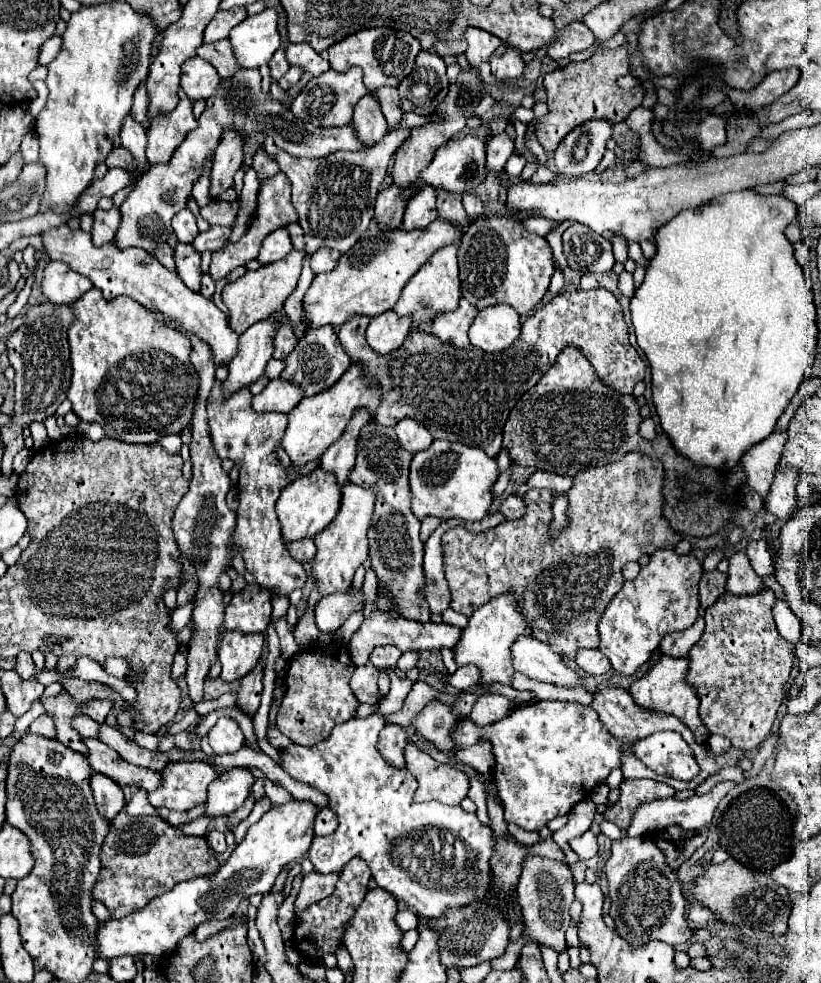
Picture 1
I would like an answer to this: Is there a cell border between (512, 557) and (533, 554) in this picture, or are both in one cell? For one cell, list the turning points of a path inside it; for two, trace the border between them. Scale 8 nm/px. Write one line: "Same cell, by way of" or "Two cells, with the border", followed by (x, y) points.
Same cell, by way of (522, 552)

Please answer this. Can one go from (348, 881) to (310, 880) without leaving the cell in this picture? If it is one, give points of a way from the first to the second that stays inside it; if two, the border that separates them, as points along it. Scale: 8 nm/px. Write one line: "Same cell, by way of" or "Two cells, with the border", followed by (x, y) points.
Two cells, with the border (297, 916), (301, 915), (315, 902), (320, 902), (327, 898), (327, 896), (330, 896), (335, 891), (339, 875)

